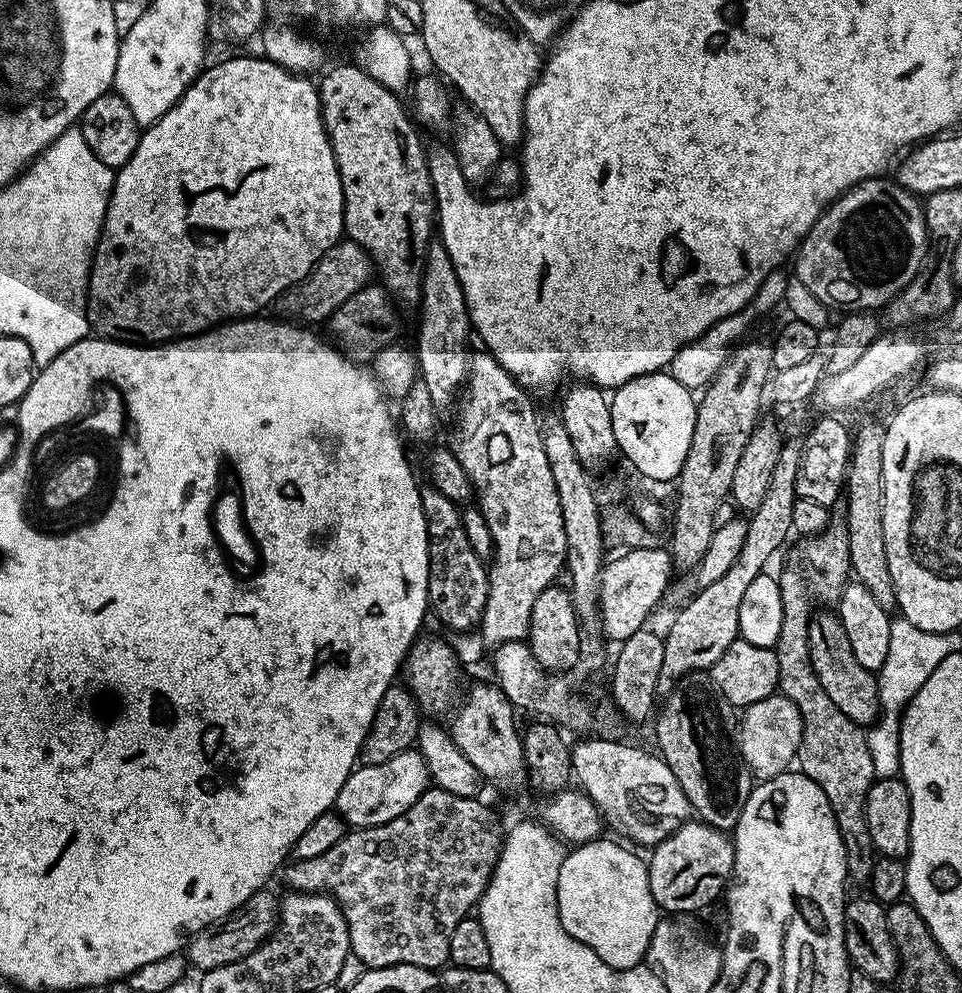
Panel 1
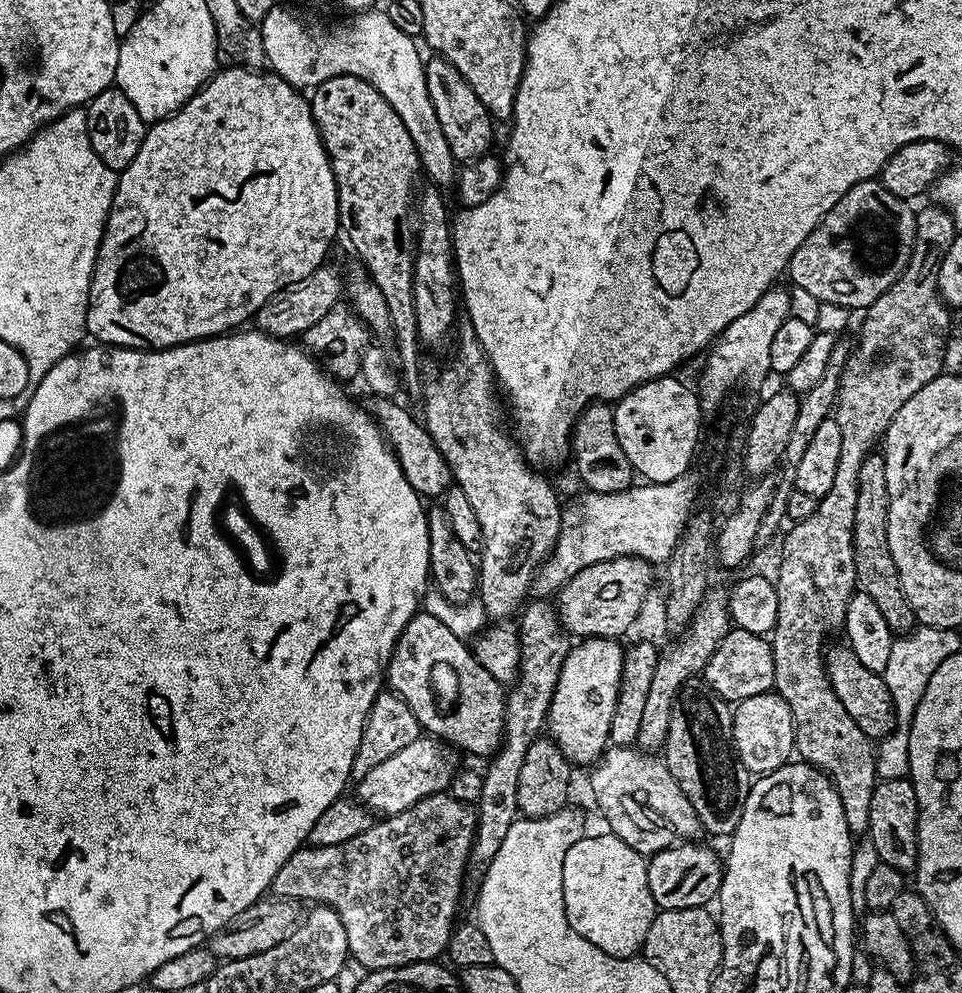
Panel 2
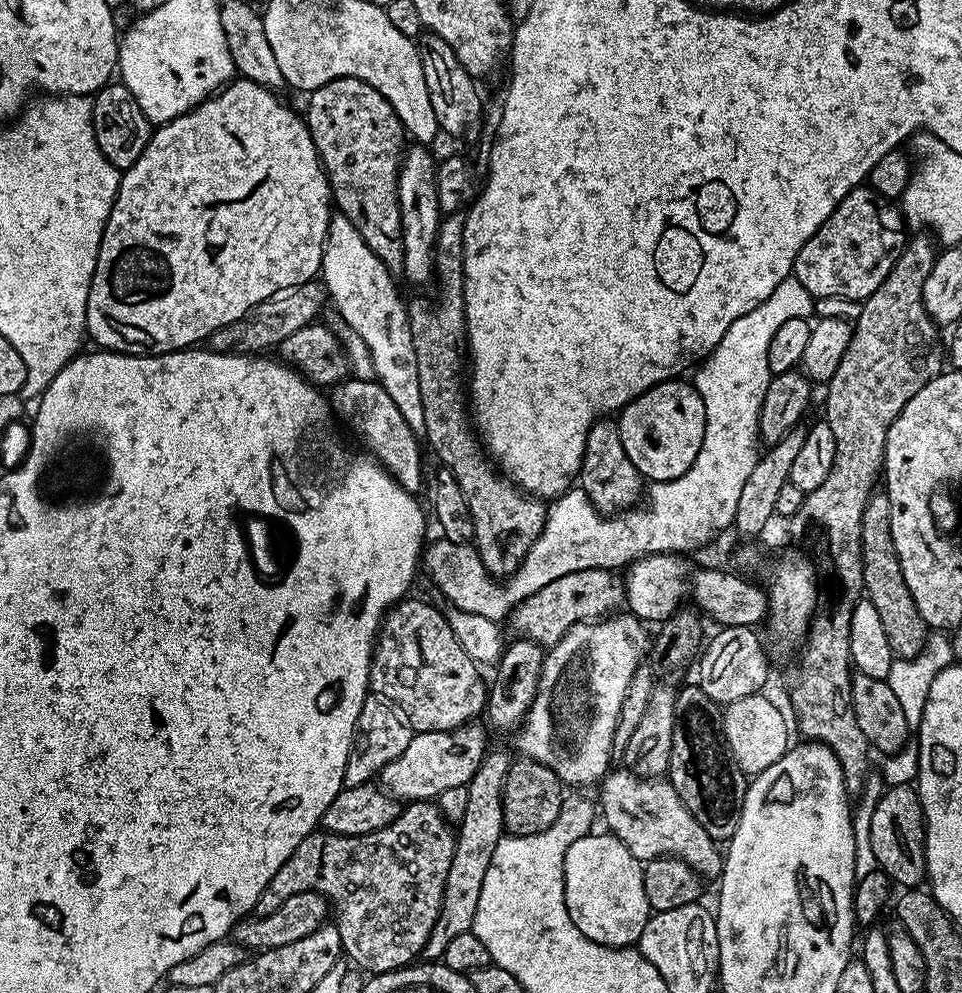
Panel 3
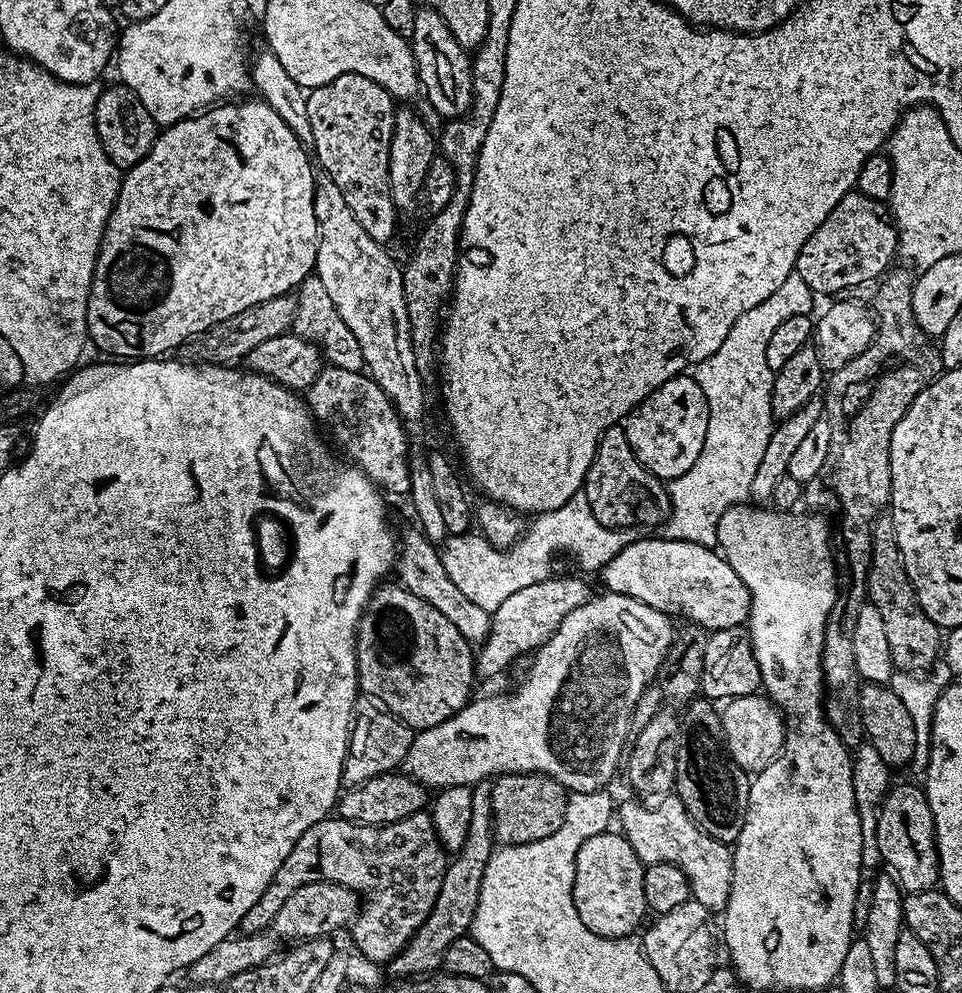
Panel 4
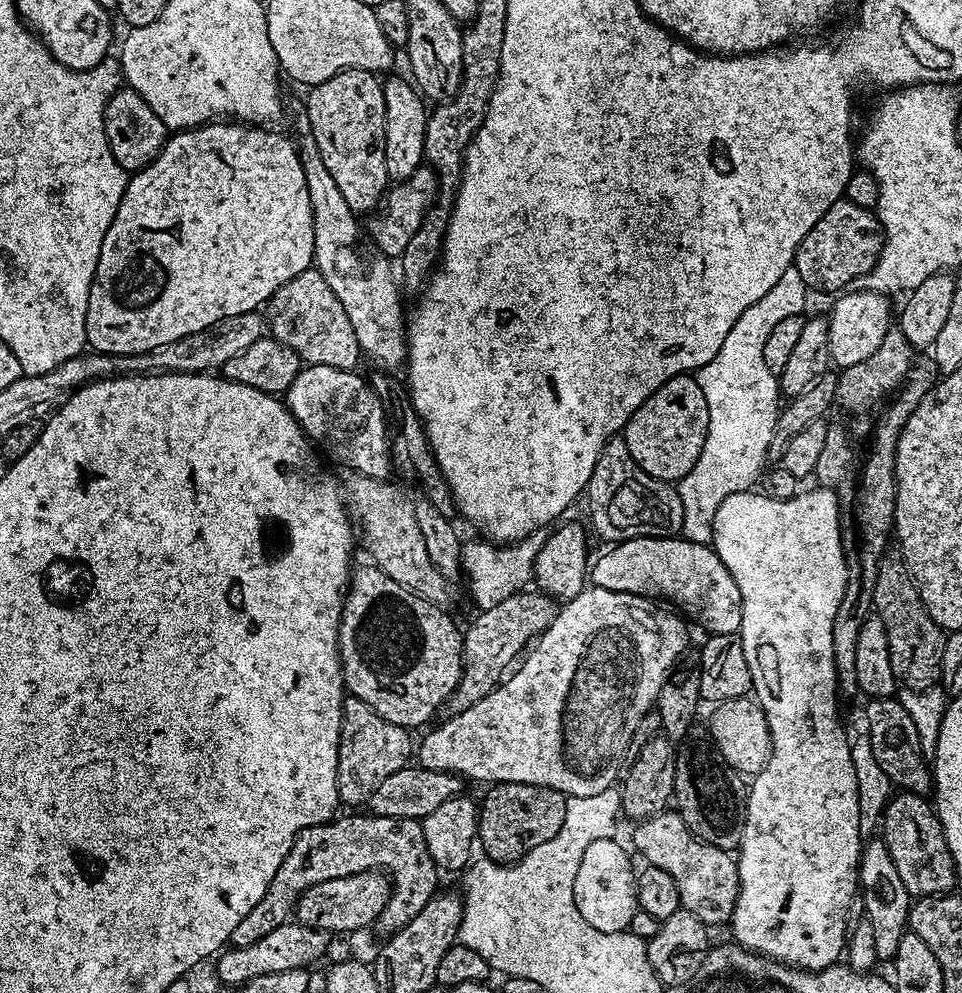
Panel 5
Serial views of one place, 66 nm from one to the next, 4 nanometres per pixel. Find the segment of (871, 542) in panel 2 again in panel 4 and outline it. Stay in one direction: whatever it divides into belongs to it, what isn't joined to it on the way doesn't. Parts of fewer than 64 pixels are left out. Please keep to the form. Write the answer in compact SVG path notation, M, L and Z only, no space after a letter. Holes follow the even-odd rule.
M882 514L872 524L872 553L866 600L874 606L874 610L878 610L882 618L895 671L924 674L941 659L942 630L934 622L930 622L930 618L926 618L926 610L922 610L918 602L914 586L904 569L894 522L888 514Z

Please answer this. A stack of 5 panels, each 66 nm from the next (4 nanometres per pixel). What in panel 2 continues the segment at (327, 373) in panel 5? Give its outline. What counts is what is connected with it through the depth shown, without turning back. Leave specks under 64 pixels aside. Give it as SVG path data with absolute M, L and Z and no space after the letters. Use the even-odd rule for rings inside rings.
M376 398L370 404L372 419L380 426L385 440L388 441L392 453L396 455L396 461L402 466L402 474L406 474L406 482L414 486L414 490L422 498L428 496L443 497L449 488L453 487L452 471L446 466L446 458L438 454L438 446L430 438L430 434L424 428L419 419L416 420L392 398Z

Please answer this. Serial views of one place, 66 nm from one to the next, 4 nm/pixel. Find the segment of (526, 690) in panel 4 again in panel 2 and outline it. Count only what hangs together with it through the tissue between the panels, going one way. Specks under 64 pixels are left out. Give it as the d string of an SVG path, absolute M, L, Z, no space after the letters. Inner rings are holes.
M603 636L584 638L569 647L566 662L562 662L548 707L546 732L573 766L595 765L609 747L608 731L618 702L624 661L624 648L618 645ZM421 734L417 740L410 742L410 746L398 750L398 754L386 758L386 762L374 766L370 774L360 779L355 785L355 799L369 812L384 818L397 816L402 810L410 810L410 806L414 806L422 798L443 792L452 783L452 760L444 751L445 745L439 739Z

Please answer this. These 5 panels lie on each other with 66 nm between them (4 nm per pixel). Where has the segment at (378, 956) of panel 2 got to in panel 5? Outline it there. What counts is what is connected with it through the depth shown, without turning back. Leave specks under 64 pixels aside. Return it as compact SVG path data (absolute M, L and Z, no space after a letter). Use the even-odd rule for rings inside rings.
M371 814L342 816L329 820L327 824L310 826L296 835L296 841L290 846L286 858L282 858L282 866L278 866L278 874L274 874L266 894L262 894L262 902L258 902L258 906L254 906L254 910L250 910L250 914L246 914L246 918L242 918L242 922L238 922L238 926L234 926L230 941L231 947L253 945L270 931L287 923L303 892L318 882L330 882L330 878L346 878L350 874L362 874L373 870L379 870L390 877L388 904L384 907L384 913L381 914L378 921L378 928L381 928L384 934L397 932L402 926L406 926L406 922L410 922L410 918L414 918L414 914L418 914L418 910L422 910L422 906L429 904L432 897L437 895L436 875L438 875L438 869L427 849L421 821L410 818L399 820L389 816Z

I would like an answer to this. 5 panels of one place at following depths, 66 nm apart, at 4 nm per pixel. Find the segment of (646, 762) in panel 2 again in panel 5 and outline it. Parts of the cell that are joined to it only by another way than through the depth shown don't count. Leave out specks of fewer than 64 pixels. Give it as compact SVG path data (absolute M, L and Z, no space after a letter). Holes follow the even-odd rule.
M675 810L662 811L649 820L639 821L633 828L636 829L632 832L631 847L640 851L645 865L658 866L658 870L666 870L674 878L681 909L696 915L707 926L727 925L731 921L740 893L740 866L729 849L699 840Z

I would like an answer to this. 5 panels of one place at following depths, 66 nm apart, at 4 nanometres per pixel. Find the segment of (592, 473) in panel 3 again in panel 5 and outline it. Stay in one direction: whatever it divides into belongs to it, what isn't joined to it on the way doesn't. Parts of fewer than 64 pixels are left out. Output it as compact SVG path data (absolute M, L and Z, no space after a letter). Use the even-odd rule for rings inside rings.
M620 434L610 437L598 454L594 474L590 474L586 489L586 500L587 496L591 531L596 531L604 540L610 540L608 542L643 536L675 537L684 527L679 491L669 481L646 474L646 470L634 462Z

